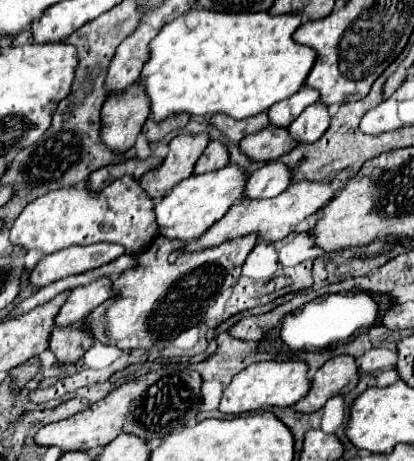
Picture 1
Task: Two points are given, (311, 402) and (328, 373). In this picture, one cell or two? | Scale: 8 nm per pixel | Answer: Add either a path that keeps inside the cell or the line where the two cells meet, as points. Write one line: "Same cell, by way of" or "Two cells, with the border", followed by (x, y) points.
Same cell, by way of (325, 391)

